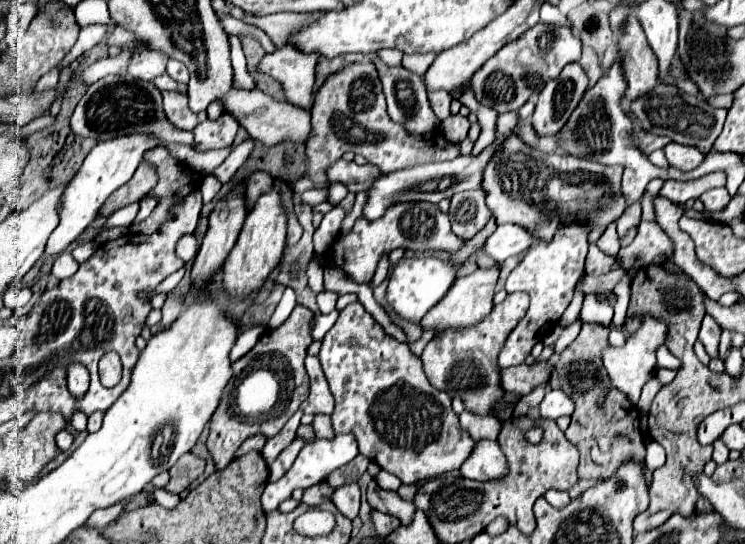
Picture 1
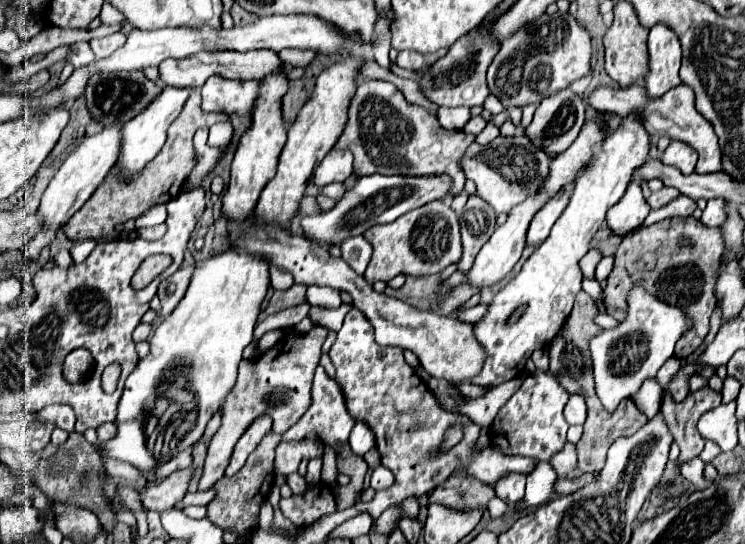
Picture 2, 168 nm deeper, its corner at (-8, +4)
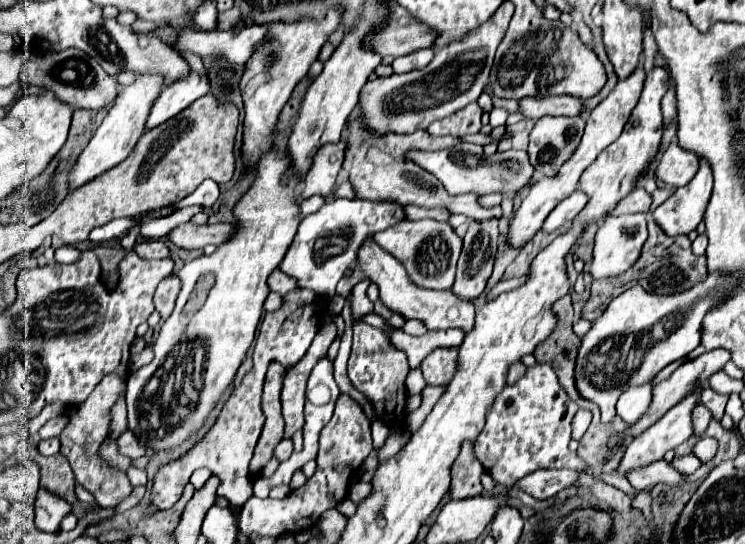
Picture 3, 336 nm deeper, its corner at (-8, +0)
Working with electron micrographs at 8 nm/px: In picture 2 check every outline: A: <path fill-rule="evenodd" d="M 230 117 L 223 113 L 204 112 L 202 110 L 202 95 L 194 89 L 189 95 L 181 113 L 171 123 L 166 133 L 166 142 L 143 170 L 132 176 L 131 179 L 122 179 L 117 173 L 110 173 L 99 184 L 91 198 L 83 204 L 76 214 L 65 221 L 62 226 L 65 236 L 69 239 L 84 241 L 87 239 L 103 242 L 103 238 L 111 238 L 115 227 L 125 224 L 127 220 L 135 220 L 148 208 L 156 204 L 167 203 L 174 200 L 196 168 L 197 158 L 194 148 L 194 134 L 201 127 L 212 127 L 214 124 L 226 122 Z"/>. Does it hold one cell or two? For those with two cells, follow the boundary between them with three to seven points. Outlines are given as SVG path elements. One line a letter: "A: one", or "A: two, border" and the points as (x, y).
A: one

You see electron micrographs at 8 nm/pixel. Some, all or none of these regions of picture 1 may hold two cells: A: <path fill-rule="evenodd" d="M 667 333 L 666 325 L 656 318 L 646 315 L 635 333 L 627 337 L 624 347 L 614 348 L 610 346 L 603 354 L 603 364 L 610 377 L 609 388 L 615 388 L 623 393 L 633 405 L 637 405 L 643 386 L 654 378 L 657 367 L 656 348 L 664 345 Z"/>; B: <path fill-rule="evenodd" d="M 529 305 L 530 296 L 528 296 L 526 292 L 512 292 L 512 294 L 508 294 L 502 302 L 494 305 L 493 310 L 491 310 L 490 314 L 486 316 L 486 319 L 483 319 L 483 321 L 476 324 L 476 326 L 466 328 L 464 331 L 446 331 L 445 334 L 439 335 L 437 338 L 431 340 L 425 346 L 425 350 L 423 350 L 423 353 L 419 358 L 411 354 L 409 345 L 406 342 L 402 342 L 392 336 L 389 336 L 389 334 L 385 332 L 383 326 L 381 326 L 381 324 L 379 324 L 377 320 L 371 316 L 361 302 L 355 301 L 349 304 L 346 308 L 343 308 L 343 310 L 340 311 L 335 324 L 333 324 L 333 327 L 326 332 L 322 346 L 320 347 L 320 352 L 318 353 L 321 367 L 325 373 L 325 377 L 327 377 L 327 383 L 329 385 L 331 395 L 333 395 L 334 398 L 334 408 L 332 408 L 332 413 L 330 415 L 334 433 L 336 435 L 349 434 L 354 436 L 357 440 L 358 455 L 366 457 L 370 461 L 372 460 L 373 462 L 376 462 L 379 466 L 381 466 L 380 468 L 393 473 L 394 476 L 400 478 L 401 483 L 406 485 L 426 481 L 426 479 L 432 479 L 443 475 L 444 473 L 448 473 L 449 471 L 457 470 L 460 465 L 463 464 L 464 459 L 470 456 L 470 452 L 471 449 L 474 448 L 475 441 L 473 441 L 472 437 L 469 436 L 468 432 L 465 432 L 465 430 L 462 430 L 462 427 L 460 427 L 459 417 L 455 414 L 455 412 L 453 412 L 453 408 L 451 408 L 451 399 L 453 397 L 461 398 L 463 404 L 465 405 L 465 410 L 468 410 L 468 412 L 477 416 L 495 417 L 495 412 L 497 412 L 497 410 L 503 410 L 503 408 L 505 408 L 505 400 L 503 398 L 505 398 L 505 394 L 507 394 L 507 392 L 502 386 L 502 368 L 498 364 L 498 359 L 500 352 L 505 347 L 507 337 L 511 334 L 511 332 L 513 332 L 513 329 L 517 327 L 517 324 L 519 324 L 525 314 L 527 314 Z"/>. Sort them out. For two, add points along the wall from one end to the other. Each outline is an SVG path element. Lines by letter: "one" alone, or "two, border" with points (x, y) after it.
A: one
B: two, border (420, 358), (422, 370), (428, 381), (434, 387), (445, 391), (452, 397)

